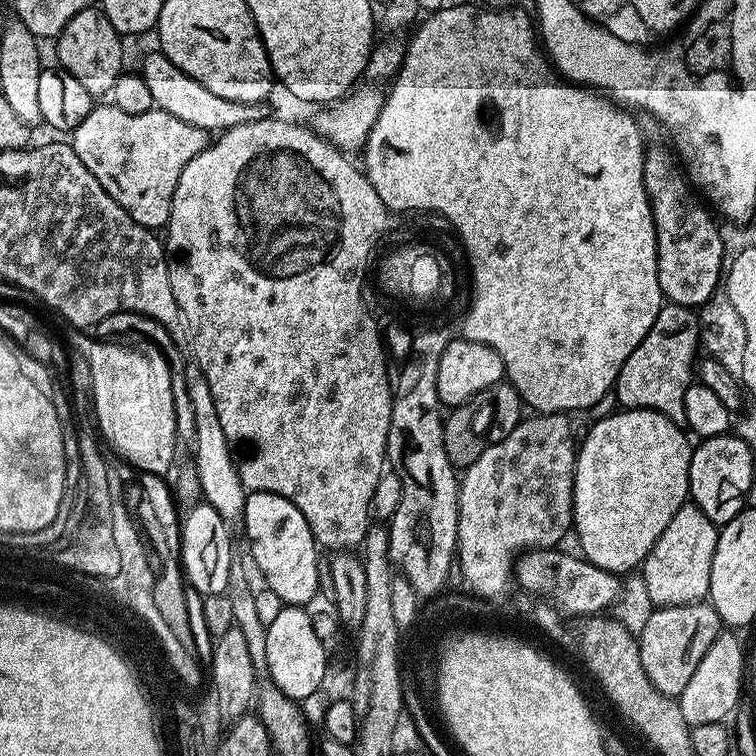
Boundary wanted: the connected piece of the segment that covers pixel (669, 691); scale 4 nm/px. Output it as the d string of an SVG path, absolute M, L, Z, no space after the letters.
M708 602L682 604L673 608L657 607L650 614L645 628L638 633L642 670L661 696L679 698L686 690L686 682L698 670L698 662L722 631L722 621Z

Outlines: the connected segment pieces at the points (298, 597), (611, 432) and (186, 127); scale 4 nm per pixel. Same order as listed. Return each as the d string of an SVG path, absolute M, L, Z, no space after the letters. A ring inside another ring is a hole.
M248 492L245 498L243 535L248 536L252 543L252 560L256 563L257 570L264 575L263 583L270 590L274 590L274 594L278 594L278 598L282 598L285 605L308 606L312 599L317 599L320 590L316 565L318 545L312 537L312 527L306 522L302 510L294 506L294 502L269 492Z
M630 408L617 411L617 416L604 416L588 432L588 437L582 440L576 453L576 481L572 487L572 518L574 521L574 532L580 535L580 548L584 560L600 567L604 571L615 574L628 574L639 569L648 557L648 551L654 546L654 542L666 530L670 518L689 499L688 494L688 471L690 470L690 458L692 457L693 445L688 444L684 437L685 429L675 424L670 418L666 418L660 412L651 412L649 408Z
M104 102L101 108L100 105L93 107L82 123L72 129L70 143L82 166L86 166L86 170L90 170L94 178L98 178L102 190L106 190L106 194L114 198L118 206L125 208L136 224L160 230L167 225L170 218L172 195L178 186L182 170L186 170L195 156L209 148L210 133L205 128L190 126L190 122L182 122L174 118L174 114L166 114L155 106L142 114L126 114L126 110L118 110L111 103Z

